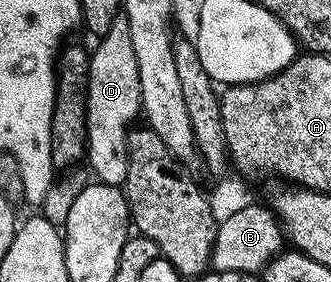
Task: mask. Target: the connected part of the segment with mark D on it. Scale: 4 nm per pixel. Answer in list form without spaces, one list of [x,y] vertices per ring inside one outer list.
[[[120,18],[113,21],[113,29],[98,40],[99,43],[90,52],[89,73],[87,74],[87,154],[86,162],[91,162],[91,171],[96,180],[119,187],[127,176],[127,133],[129,128],[140,118],[141,89],[137,73],[137,53],[133,53],[133,37],[129,37],[127,20]]]

